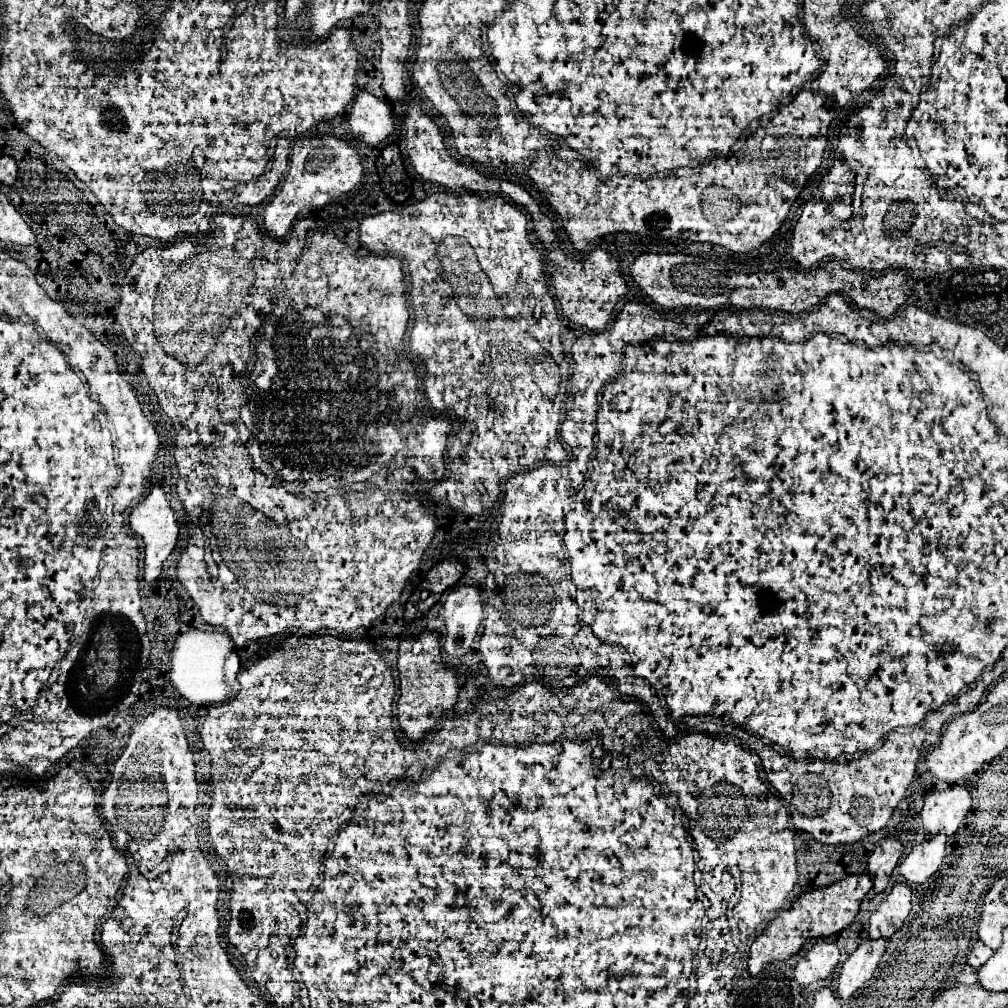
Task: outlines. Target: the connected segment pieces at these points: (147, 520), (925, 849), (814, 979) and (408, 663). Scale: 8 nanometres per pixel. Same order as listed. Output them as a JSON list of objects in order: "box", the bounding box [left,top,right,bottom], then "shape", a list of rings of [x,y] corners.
[{"box":[131,484,179,586],"shape":[[[157,484],[153,486],[153,490],[149,492],[149,496],[145,498],[145,502],[141,502],[133,512],[131,512],[131,530],[143,538],[145,544],[145,584],[147,586],[155,586],[161,570],[163,570],[163,562],[168,558],[169,554],[173,552],[175,544],[177,544],[177,534],[179,534],[179,526],[175,522],[173,510],[165,498],[163,488]]]},{"box":[899,834,947,886],"shape":[[[937,834],[931,840],[925,840],[905,856],[905,860],[899,864],[899,874],[907,886],[919,886],[927,882],[943,864],[947,850],[947,836]]]},{"box":[795,942,839,986],"shape":[[[815,942],[799,954],[795,966],[795,980],[803,986],[817,984],[829,978],[839,964],[839,948],[829,942]]]},{"box":[397,632,457,742],"shape":[[[425,632],[415,640],[403,640],[399,646],[397,672],[401,690],[397,702],[399,728],[411,742],[419,742],[427,732],[431,732],[443,712],[451,710],[457,702],[457,678],[453,670],[441,662],[439,632]]]}]

